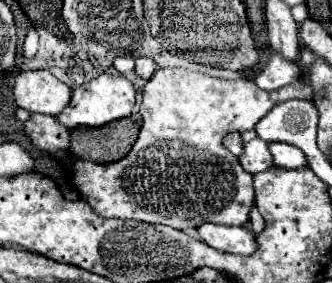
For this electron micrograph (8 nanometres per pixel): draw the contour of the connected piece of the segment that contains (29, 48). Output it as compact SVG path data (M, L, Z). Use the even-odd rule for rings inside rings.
M30 28L28 34L26 34L26 40L24 40L24 50L22 50L22 54L24 54L26 58L32 58L36 50L38 50L38 32L36 32L36 28Z

